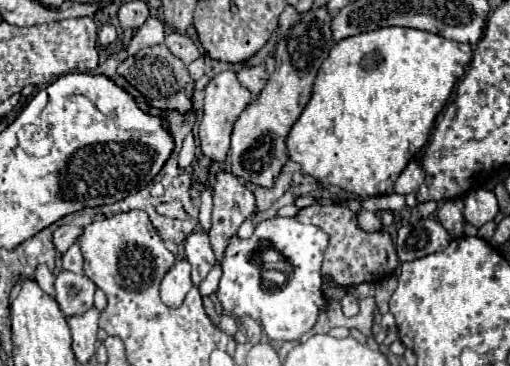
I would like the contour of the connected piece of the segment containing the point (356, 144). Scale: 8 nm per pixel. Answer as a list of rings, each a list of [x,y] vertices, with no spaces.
[[[380,28],[340,40],[322,62],[312,98],[286,138],[290,158],[302,166],[302,174],[310,174],[322,184],[336,184],[360,198],[388,194],[414,154],[428,142],[434,120],[470,60],[468,44],[416,28]]]

